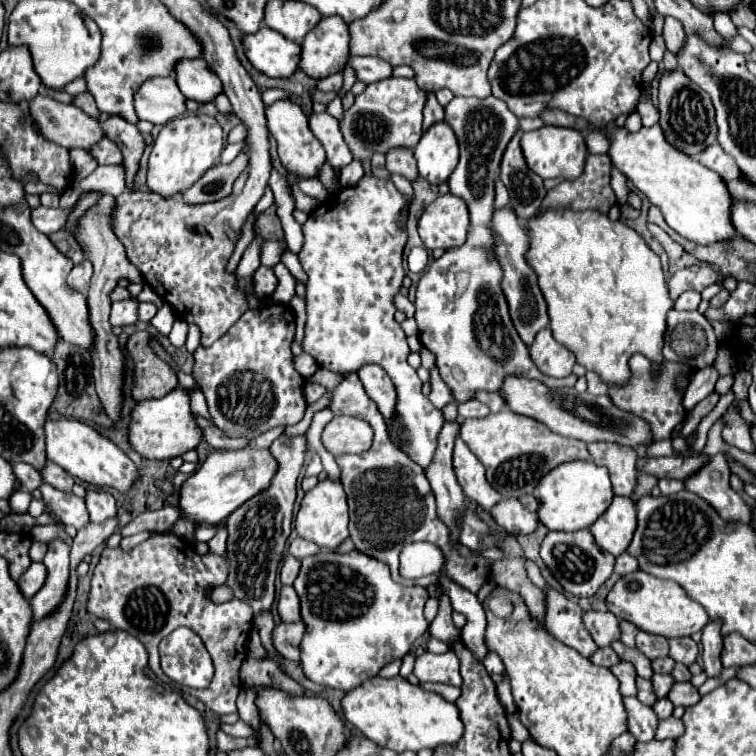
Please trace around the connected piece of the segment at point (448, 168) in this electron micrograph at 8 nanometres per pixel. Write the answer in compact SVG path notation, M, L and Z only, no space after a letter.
M439 122L437 126L423 132L419 144L415 146L419 176L429 184L447 182L459 162L459 146L453 130Z

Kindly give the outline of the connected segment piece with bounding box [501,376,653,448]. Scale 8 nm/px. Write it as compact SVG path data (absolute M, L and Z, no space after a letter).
M505 376L501 386L501 396L509 410L529 416L533 420L539 420L549 430L567 438L577 438L583 442L597 442L597 440L621 442L633 448L639 448L653 440L649 424L641 422L641 418L625 410L619 410L609 396L593 396L589 392L579 394L575 388L553 390L553 388L547 388L543 382L529 380L525 376Z

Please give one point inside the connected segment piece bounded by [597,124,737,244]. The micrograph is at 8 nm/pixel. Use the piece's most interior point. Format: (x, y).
(695, 202)

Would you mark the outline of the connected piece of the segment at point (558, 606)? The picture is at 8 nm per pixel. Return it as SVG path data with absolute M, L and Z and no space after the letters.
M547 586L543 588L545 594L545 626L547 630L561 640L563 644L575 648L581 656L589 658L593 650L597 650L597 644L593 642L591 634L585 630L581 616L583 610L579 604L567 600L561 592Z

